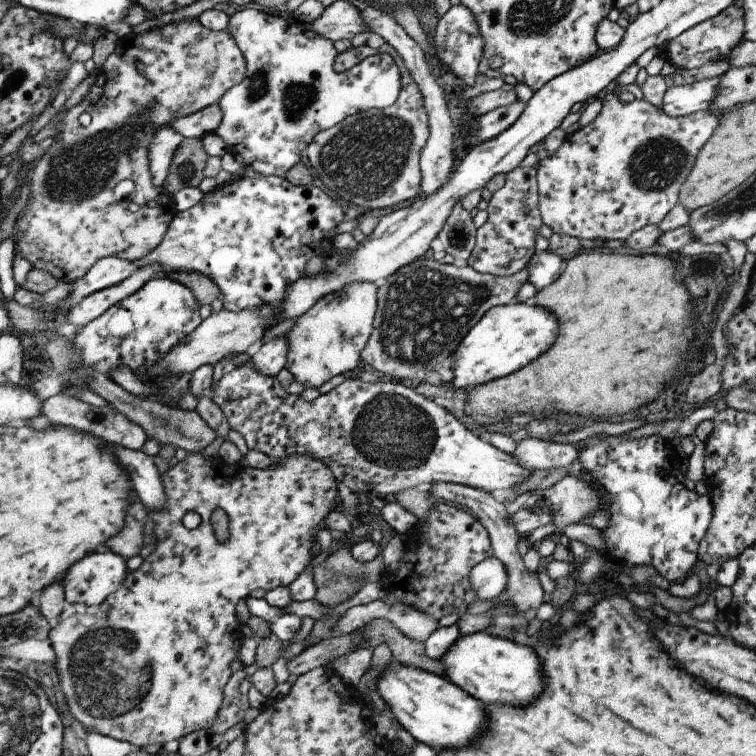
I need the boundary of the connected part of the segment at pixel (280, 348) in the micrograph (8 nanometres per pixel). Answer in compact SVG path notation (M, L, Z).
M285 336L278 337L268 344L263 344L251 357L250 366L268 377L276 377L285 367L288 345Z

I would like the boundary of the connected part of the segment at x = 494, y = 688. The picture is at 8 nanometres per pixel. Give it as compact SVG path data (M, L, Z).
M484 631L459 636L439 660L444 669L442 676L483 704L514 704L516 696L516 706L526 706L540 694L540 690L544 690L541 662L530 646Z

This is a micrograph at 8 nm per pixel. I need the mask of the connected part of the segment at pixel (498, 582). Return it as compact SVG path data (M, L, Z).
M494 556L479 562L470 573L472 588L476 591L477 600L493 599L502 592L508 584L508 573L504 563Z

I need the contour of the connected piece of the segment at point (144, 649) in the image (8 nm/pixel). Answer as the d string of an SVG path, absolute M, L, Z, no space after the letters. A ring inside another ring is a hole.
M187 453L185 457L176 459L170 467L161 475L160 480L167 497L161 509L148 510L150 518L154 521L153 532L156 534L156 547L154 551L142 561L142 564L127 574L127 580L123 582L115 593L107 596L102 604L87 607L82 603L66 603L64 610L59 614L58 624L50 629L48 638L52 642L52 648L56 650L56 662L51 669L60 676L60 688L64 693L64 700L76 720L82 722L86 730L94 730L100 734L111 736L116 740L126 740L134 746L141 748L148 744L166 744L168 740L180 740L194 731L207 729L212 726L223 701L223 690L229 681L230 675L238 665L238 651L243 641L243 633L240 630L242 623L236 617L236 604L248 597L252 590L272 590L276 587L287 587L300 576L319 554L319 544L316 534L326 526L326 516L336 510L339 504L339 496L343 491L338 481L333 477L332 471L312 455L292 455L283 459L275 459L273 465L263 469L244 466L240 463L230 464L219 456L204 457L201 453ZM222 508L230 518L230 538L228 542L218 542L214 536L214 530L210 526L210 514L212 510ZM187 512L197 512L200 523L194 529L184 527L182 518Z

